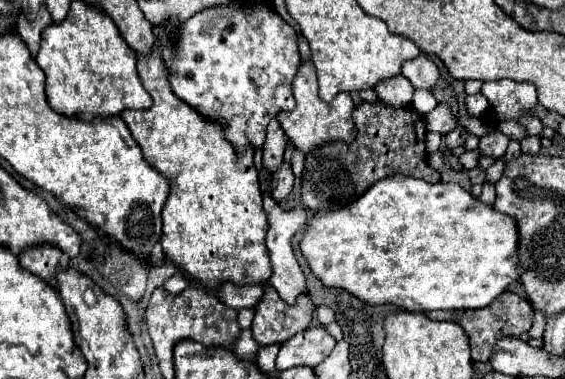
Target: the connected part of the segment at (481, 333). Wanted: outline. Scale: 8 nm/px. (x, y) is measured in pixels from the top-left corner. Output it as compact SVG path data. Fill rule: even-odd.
M507 292L507 294L501 294L501 298L495 298L489 306L485 306L481 310L453 310L449 320L463 326L463 330L467 332L469 344L471 344L471 358L475 362L489 362L489 358L497 350L495 348L497 340L519 338L523 332L529 332L529 328L533 324L533 308L527 300L519 298L513 292Z

